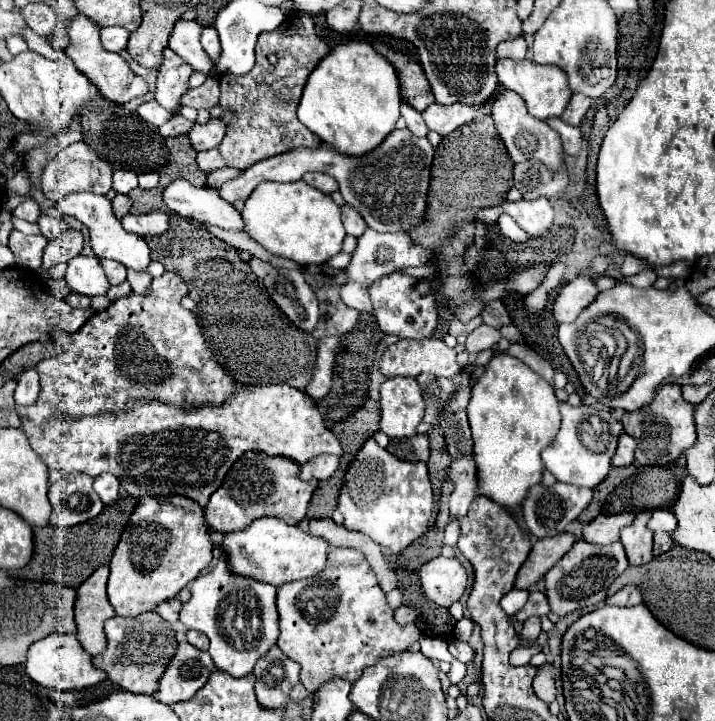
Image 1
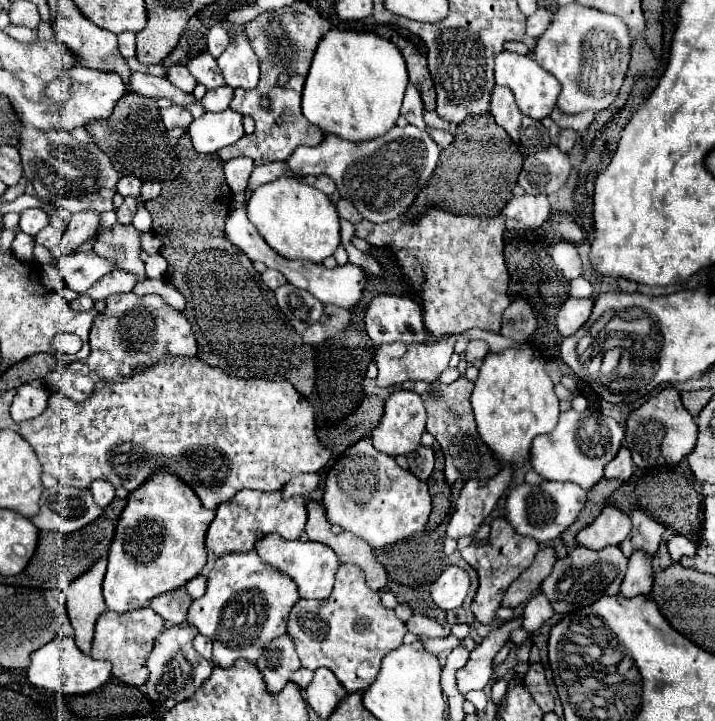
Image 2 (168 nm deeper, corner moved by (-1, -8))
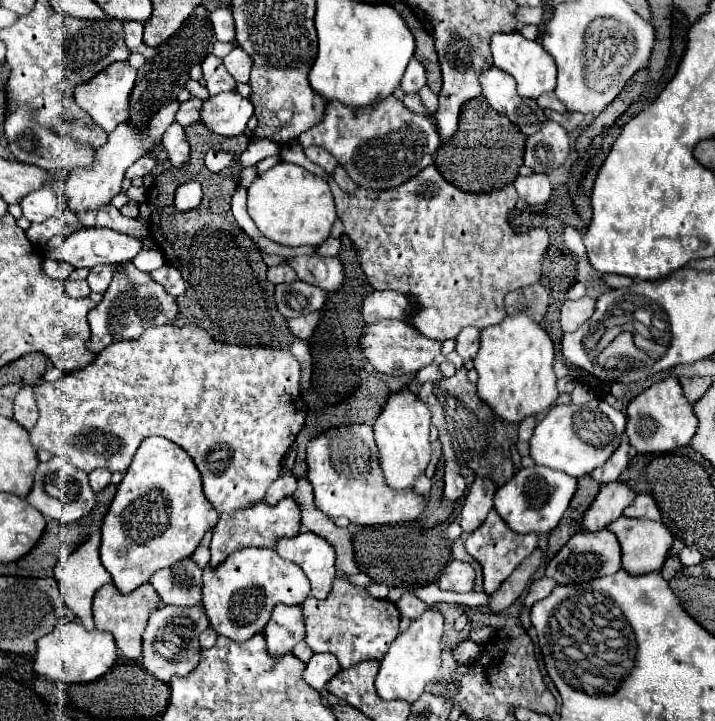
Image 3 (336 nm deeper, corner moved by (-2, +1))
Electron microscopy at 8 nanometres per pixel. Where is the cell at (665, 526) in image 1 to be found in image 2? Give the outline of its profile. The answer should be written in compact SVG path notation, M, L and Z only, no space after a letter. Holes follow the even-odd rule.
M667 532L665 544L671 552L671 560L681 560L681 556L695 554L695 544L687 536L681 536L677 532Z

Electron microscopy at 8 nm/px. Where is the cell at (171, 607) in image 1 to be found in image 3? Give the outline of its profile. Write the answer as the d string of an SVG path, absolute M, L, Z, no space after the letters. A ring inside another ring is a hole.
M192 557L170 569L158 569L150 583L166 605L198 605L202 601L202 567Z

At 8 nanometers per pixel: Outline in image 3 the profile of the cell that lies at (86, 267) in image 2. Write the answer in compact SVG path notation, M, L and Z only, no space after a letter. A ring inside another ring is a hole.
M78 229L66 237L62 247L52 251L52 257L66 261L72 267L96 267L102 263L126 263L142 251L140 237L122 235L112 229Z

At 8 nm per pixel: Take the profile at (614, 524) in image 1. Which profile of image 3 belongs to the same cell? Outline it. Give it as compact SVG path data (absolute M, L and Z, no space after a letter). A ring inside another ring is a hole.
M608 483L602 485L598 491L598 497L592 501L590 509L584 517L584 529L586 531L598 531L604 529L610 521L618 519L622 511L634 501L636 493L626 483Z

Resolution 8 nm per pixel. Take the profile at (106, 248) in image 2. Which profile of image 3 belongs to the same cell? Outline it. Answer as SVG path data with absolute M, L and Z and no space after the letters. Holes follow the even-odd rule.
M102 205L102 209L90 209L90 213L82 213L82 217L78 217L78 221L84 227L108 227L132 237L146 237L148 235L148 227L138 223L136 219L124 217L114 205Z

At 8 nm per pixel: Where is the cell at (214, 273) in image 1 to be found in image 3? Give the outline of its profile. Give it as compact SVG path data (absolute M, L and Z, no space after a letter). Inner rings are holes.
M202 123L186 127L186 137L192 145L192 153L190 153L190 161L180 167L174 169L167 152L164 151L162 145L154 147L150 153L156 155L156 167L152 176L154 185L148 191L148 203L154 207L152 215L150 215L150 235L154 239L154 243L164 251L164 259L168 261L168 265L180 269L182 277L186 279L186 291L182 297L178 297L178 315L174 319L176 325L188 325L188 323L196 323L202 329L206 329L214 339L218 341L226 341L226 343L236 343L236 345L270 345L270 347L280 347L290 351L298 363L302 365L302 379L300 379L300 389L306 391L310 387L310 377L312 377L312 357L310 357L310 349L308 343L294 337L286 325L286 319L278 313L276 305L274 305L274 285L266 279L266 263L262 261L262 255L258 251L258 247L254 245L254 241L250 241L250 237L246 237L246 233L242 233L242 229L238 227L238 223L234 221L232 213L230 213L230 199L232 193L238 187L238 177L240 177L240 165L234 163L232 167L220 171L220 173L212 173L204 167L204 155L210 149L224 149L224 151L244 151L248 147L248 139L244 135L236 135L236 137L218 137L214 133L210 133L210 129L206 129ZM188 181L198 181L204 189L204 197L202 203L192 209L192 211L178 211L174 209L174 191L180 183L188 183Z

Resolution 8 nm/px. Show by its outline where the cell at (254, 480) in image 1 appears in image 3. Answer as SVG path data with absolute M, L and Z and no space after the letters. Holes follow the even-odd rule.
M292 497L282 499L278 505L266 505L266 503L256 503L244 511L236 511L234 515L220 515L212 543L210 543L210 567L216 569L226 557L230 557L234 551L244 549L244 547L270 547L274 549L278 539L284 537L294 537L300 529L300 513L298 505Z

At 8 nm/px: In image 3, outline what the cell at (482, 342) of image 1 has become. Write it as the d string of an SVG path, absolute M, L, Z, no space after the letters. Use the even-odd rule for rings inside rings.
M466 327L460 331L460 335L456 337L456 347L454 351L462 357L462 359L474 359L478 353L478 337L480 337L480 329L476 327Z

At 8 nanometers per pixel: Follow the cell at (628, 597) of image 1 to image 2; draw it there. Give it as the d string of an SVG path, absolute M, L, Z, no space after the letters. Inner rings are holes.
M635 552L629 558L629 568L627 568L627 576L621 584L621 594L623 598L633 598L633 596L647 596L651 592L653 586L653 570L651 570L651 560L641 554Z

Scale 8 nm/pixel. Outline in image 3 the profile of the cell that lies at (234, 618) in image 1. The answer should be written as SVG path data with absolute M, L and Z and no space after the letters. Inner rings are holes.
M248 547L236 551L220 567L204 569L202 593L202 605L212 629L234 641L246 641L264 631L272 609L278 603L300 605L310 595L310 583L298 565L284 561L274 549Z

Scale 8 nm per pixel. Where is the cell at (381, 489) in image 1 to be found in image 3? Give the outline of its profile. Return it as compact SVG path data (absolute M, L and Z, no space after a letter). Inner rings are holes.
M342 425L320 433L306 447L306 463L306 477L314 487L314 503L330 519L344 515L354 525L408 523L418 519L426 505L426 499L412 489L392 493L386 487L370 425Z

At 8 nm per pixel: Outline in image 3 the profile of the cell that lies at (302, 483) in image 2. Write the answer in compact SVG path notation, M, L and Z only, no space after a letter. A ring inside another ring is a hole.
M282 475L282 477L278 477L278 479L274 481L274 485L270 485L264 501L266 501L268 505L274 505L274 503L278 503L280 499L290 497L290 495L294 493L294 489L296 489L296 477L294 477L294 475Z

